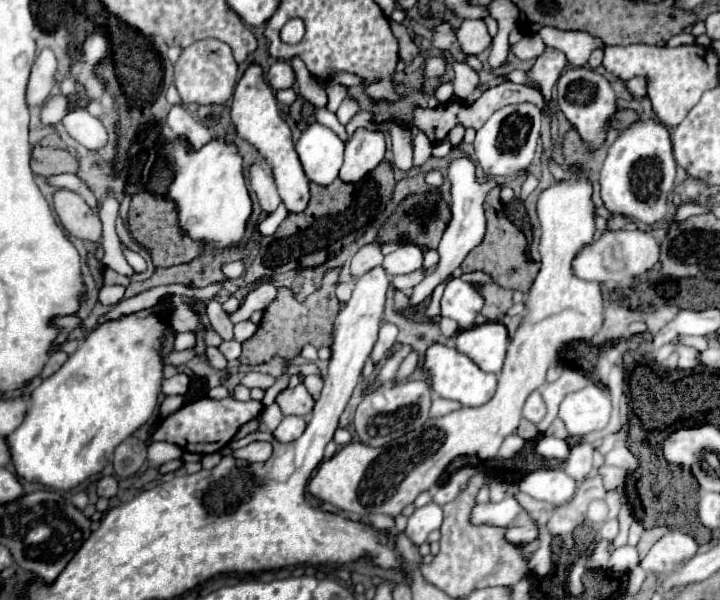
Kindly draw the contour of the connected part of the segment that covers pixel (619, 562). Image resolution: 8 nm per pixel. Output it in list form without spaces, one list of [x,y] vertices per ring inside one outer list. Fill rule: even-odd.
[[[629,545],[619,547],[619,549],[611,555],[611,571],[615,571],[615,573],[627,573],[627,571],[631,571],[633,567],[637,567],[639,561],[641,561],[641,559],[639,559],[637,547],[629,547]]]

